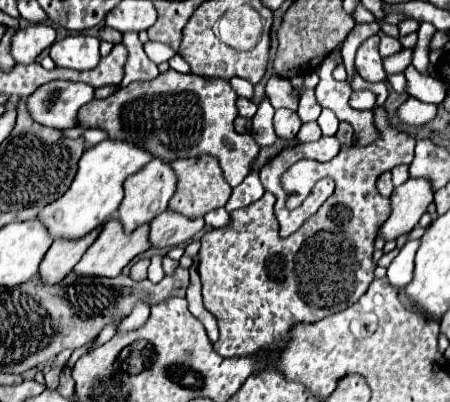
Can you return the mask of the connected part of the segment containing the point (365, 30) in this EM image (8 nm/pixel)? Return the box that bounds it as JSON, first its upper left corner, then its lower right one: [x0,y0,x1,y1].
[341,23,380,84]

